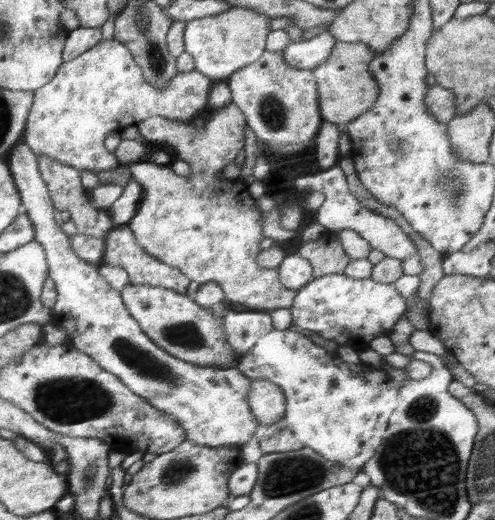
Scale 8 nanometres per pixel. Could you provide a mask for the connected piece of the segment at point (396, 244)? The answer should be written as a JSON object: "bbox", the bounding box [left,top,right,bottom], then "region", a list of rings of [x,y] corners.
{"bbox":[295,164,418,261],"region":[[[336,164],[319,173],[304,174],[295,181],[296,188],[322,192],[325,201],[315,212],[316,222],[332,232],[350,229],[357,232],[372,249],[385,254],[386,257],[400,259],[401,261],[418,252],[418,247],[412,243],[407,234],[391,218],[384,218],[377,212],[362,206],[356,197],[349,191],[346,175]]]}

